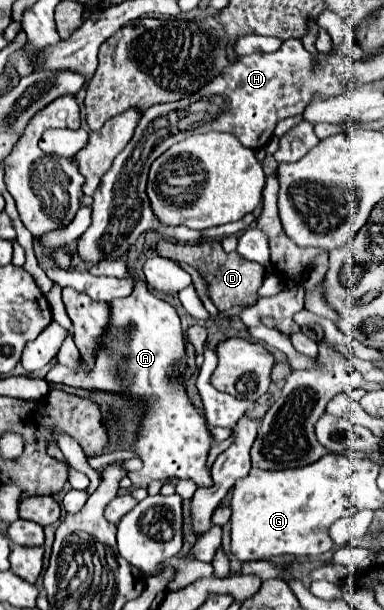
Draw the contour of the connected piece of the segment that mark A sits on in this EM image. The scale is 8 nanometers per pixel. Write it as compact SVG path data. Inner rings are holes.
M137 281L137 289L121 301L111 301L109 309L109 327L105 335L101 335L101 343L97 343L101 347L97 347L93 369L87 367L83 359L75 369L57 363L45 379L73 389L109 391L143 401L141 429L131 445L133 453L143 461L143 467L129 473L133 485L147 485L151 481L169 483L169 479L175 477L191 479L197 487L211 487L213 479L207 469L207 455L213 437L205 417L193 407L183 377L175 373L175 367L179 361L185 361L187 355L185 333L181 331L175 307L151 293L145 281Z

